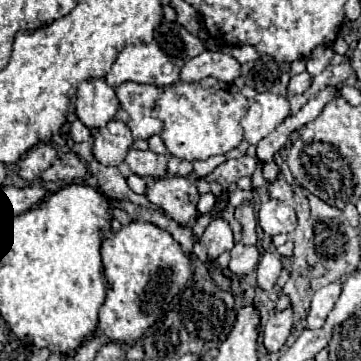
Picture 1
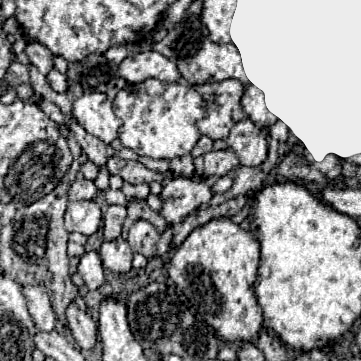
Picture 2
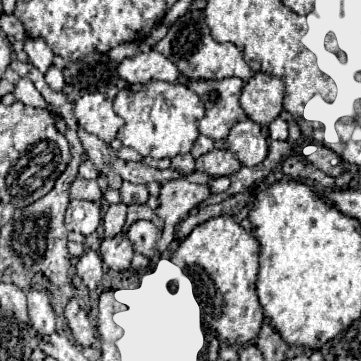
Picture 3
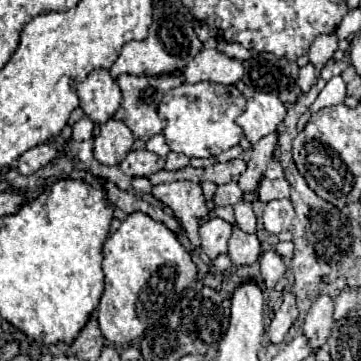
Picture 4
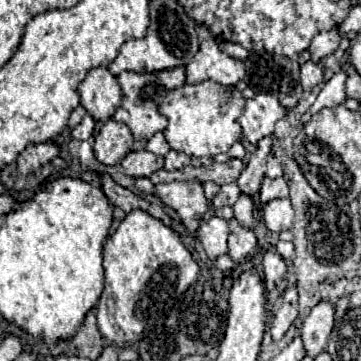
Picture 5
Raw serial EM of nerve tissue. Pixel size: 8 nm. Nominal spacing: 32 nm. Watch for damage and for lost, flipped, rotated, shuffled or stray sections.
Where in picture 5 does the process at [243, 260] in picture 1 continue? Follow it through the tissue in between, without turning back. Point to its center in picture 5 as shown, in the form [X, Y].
[242, 242]

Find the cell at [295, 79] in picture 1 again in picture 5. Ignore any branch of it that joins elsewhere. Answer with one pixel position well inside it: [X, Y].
[312, 73]

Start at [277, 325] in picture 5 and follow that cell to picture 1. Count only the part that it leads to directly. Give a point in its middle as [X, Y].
[276, 333]

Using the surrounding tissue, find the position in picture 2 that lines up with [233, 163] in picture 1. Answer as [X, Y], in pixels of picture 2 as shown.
[127, 163]

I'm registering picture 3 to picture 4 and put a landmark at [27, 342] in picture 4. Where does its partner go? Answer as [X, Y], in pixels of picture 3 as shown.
[333, 342]

